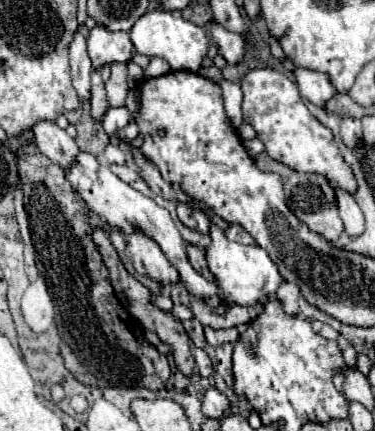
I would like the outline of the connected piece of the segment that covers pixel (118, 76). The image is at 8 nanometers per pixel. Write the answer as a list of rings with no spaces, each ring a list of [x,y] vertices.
[[[123,63],[111,65],[111,77],[105,83],[105,89],[107,89],[107,99],[109,99],[111,107],[125,103],[125,97],[129,93],[129,85],[127,85],[127,67]]]

